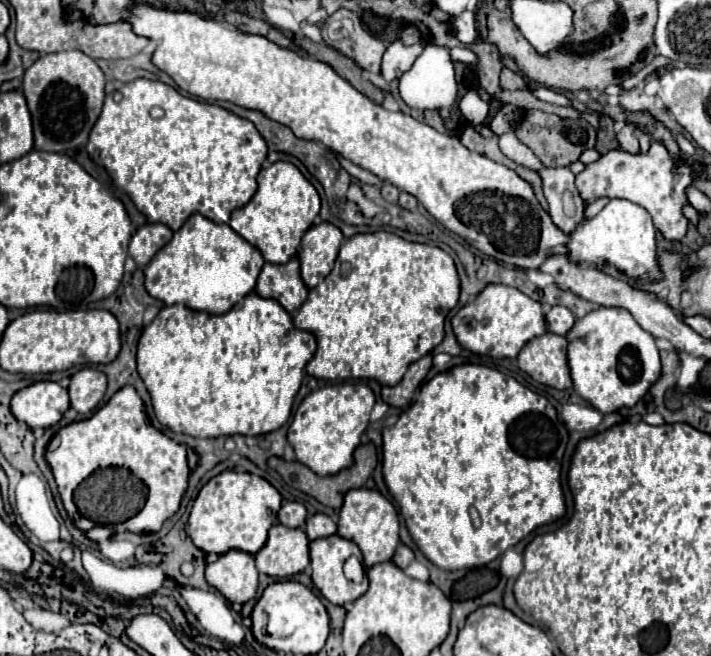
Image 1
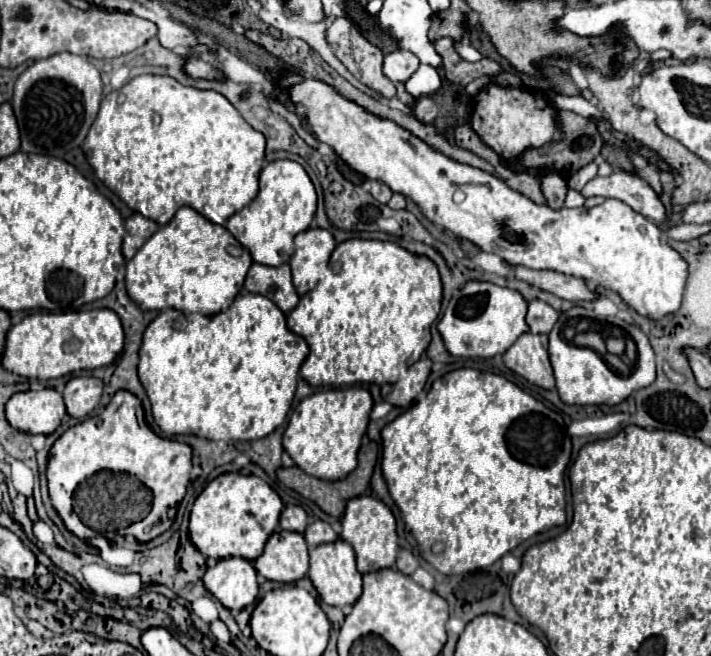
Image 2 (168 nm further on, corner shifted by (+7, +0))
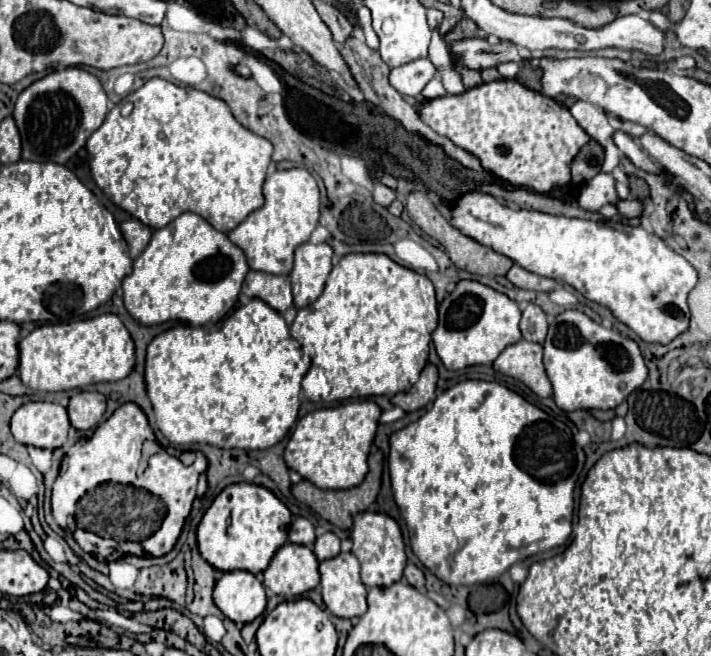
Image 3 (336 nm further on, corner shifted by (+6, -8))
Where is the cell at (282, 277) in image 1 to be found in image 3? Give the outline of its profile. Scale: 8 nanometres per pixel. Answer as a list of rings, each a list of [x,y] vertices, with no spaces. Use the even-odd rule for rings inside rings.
[[[249,271],[243,281],[241,293],[247,297],[263,299],[267,305],[271,305],[279,313],[293,307],[289,275],[271,275],[271,273],[261,273],[261,271]]]

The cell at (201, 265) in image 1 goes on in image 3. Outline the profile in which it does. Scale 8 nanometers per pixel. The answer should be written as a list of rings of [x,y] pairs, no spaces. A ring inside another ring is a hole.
[[[183,213],[167,227],[157,229],[147,249],[133,261],[133,271],[123,279],[123,301],[141,325],[165,321],[211,325],[235,307],[247,273],[243,251],[225,233],[215,231],[195,213]]]

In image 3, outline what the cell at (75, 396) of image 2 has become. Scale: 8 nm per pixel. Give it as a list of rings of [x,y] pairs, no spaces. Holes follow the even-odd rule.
[[[79,391],[69,399],[69,421],[75,429],[93,429],[105,413],[105,395],[97,391]]]

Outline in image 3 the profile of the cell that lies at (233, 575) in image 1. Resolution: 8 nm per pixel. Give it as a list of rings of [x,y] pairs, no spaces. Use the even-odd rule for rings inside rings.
[[[229,571],[213,587],[215,605],[235,623],[249,623],[265,611],[263,583],[249,571]]]

